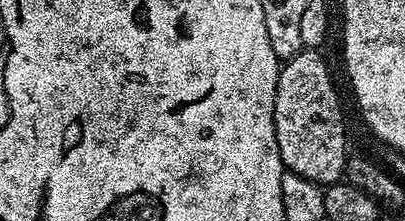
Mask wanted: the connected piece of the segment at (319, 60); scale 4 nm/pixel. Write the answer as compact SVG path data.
M304 48L281 64L274 95L274 131L285 170L327 187L345 176L350 150L344 146L344 113L340 110L340 97L322 54Z

